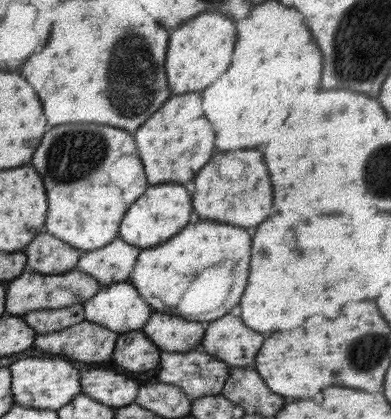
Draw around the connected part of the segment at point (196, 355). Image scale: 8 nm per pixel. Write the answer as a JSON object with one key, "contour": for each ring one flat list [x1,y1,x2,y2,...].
{"contour":[[201,345,184,353,162,351,157,370,159,370,157,380,181,387,194,401,204,396,221,395,229,378,231,366,219,357,213,356,213,353,207,352]]}

